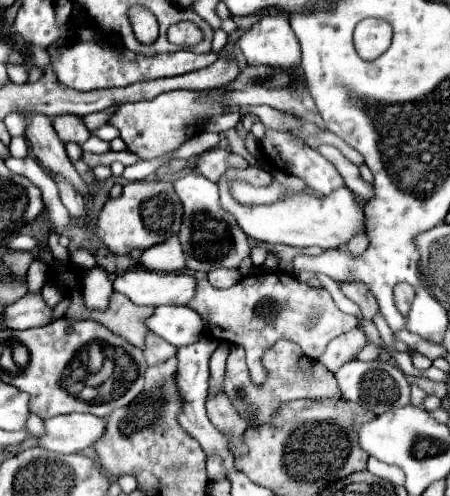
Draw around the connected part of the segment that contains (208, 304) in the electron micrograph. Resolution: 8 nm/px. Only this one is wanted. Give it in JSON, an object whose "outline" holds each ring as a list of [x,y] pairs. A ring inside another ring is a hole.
{"outline":[[[282,271],[256,273],[250,277],[242,277],[242,281],[234,283],[228,289],[216,289],[208,283],[208,279],[200,277],[196,281],[194,299],[186,307],[192,307],[194,311],[198,311],[204,323],[204,333],[208,337],[244,347],[246,363],[250,369],[254,369],[252,373],[254,383],[264,381],[264,369],[262,369],[260,357],[274,341],[278,339],[294,341],[300,345],[304,355],[318,359],[334,337],[348,333],[350,329],[356,327],[356,317],[342,313],[334,305],[326,289],[316,289],[306,283],[300,283],[292,275]],[[314,309],[320,311],[320,317],[316,325],[308,329],[306,321],[310,319],[310,313]]]}

